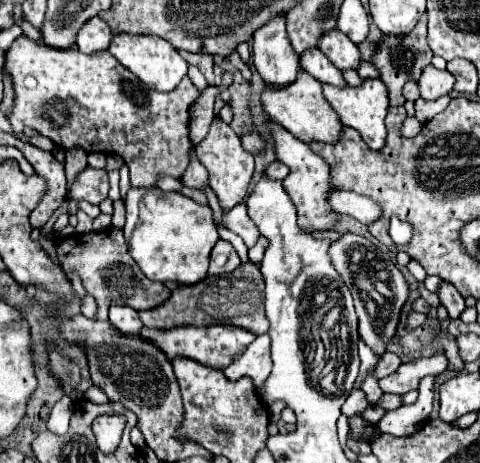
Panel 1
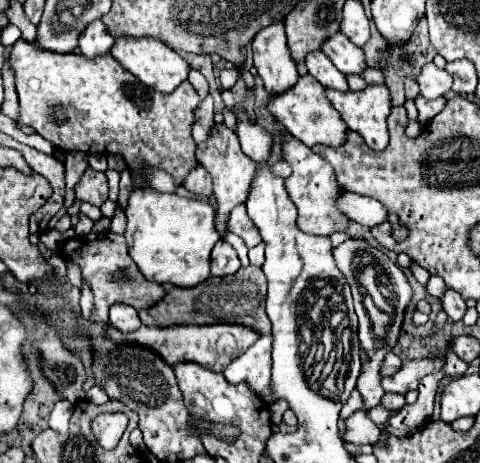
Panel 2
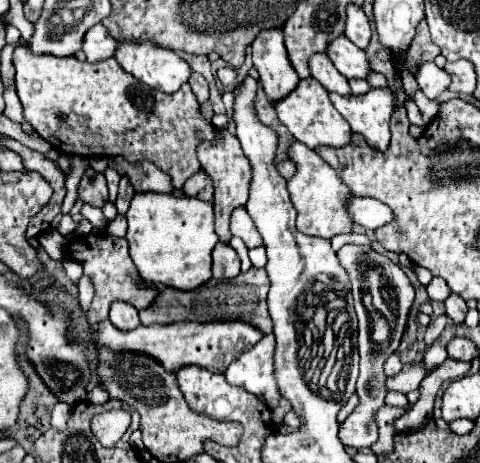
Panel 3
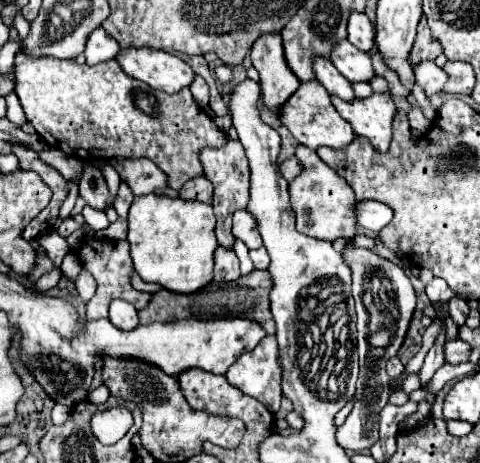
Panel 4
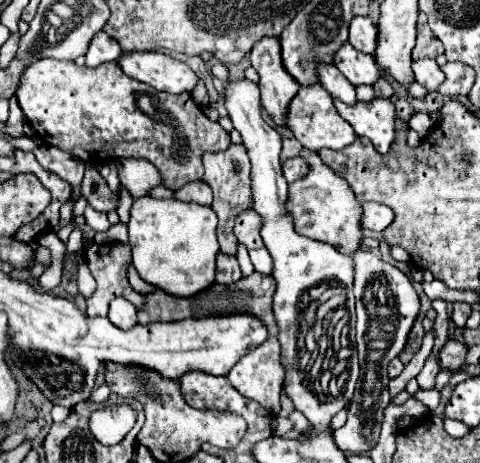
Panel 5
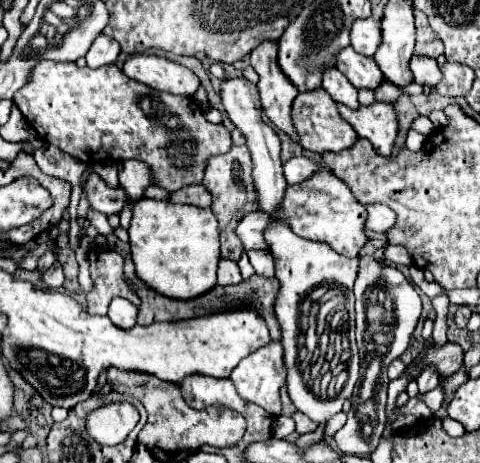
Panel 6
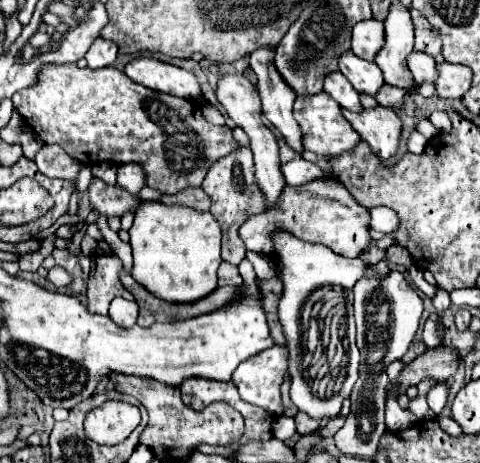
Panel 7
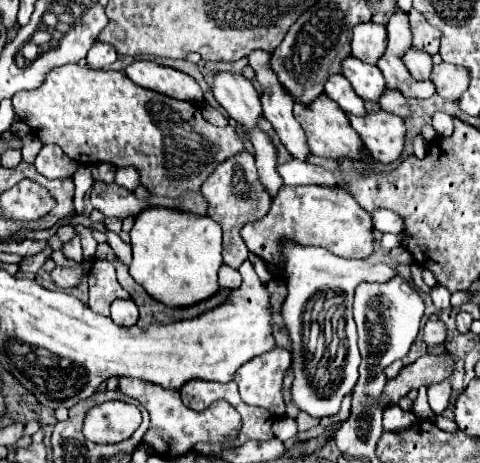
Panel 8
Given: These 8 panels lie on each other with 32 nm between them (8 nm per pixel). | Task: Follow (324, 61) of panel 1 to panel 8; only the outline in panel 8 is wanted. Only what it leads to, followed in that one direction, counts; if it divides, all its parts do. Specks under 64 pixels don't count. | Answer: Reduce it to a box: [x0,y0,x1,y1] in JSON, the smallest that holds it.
[324,74,366,116]

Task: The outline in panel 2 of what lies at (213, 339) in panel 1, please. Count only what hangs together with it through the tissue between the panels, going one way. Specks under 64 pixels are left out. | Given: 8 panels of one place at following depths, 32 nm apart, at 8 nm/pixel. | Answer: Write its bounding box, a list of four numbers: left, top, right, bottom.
[110,324,258,372]

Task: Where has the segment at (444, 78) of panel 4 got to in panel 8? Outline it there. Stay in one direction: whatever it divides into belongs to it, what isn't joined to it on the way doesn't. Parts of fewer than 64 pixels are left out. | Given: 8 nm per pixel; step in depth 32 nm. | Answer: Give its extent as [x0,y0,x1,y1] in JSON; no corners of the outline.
[404,50,432,80]

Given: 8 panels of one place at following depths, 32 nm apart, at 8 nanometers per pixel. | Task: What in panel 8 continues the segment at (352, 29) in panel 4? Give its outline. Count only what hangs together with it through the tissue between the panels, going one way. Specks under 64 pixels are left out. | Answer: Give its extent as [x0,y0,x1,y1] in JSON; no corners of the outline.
[352,22,386,64]

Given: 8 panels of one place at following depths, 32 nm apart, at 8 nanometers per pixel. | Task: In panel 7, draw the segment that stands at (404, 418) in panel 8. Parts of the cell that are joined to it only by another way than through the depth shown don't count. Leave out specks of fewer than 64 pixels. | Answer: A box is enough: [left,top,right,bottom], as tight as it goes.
[385,386,417,432]

